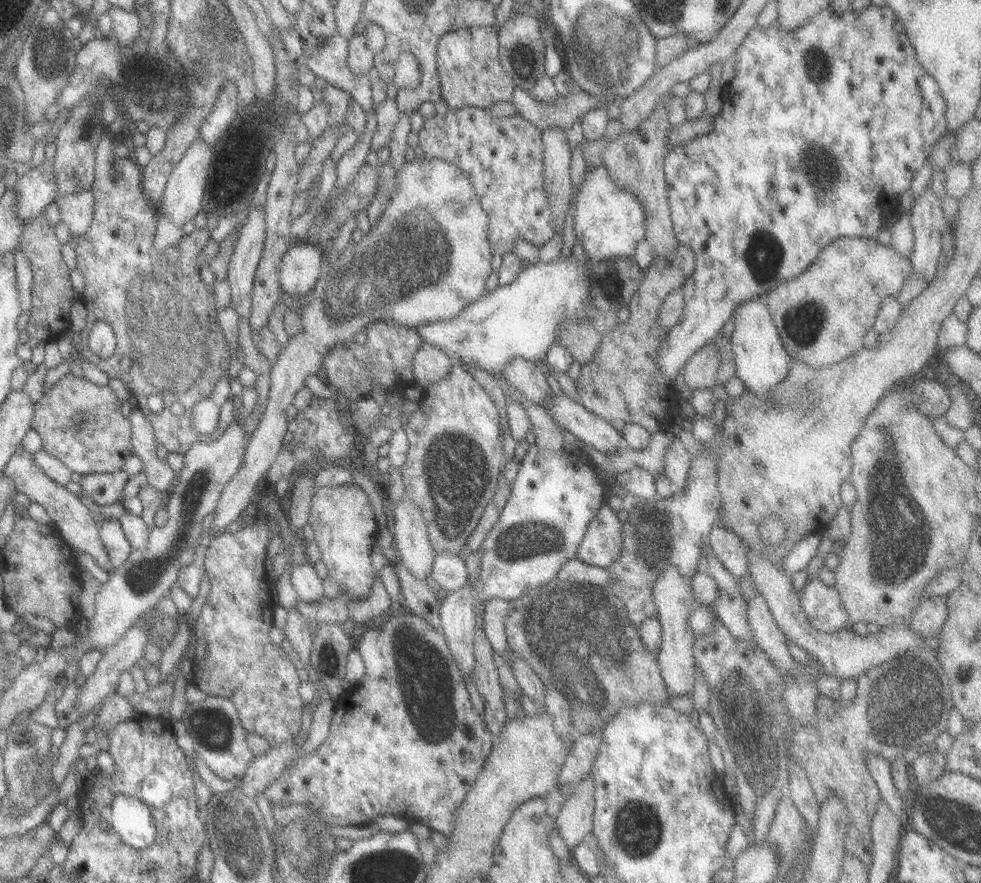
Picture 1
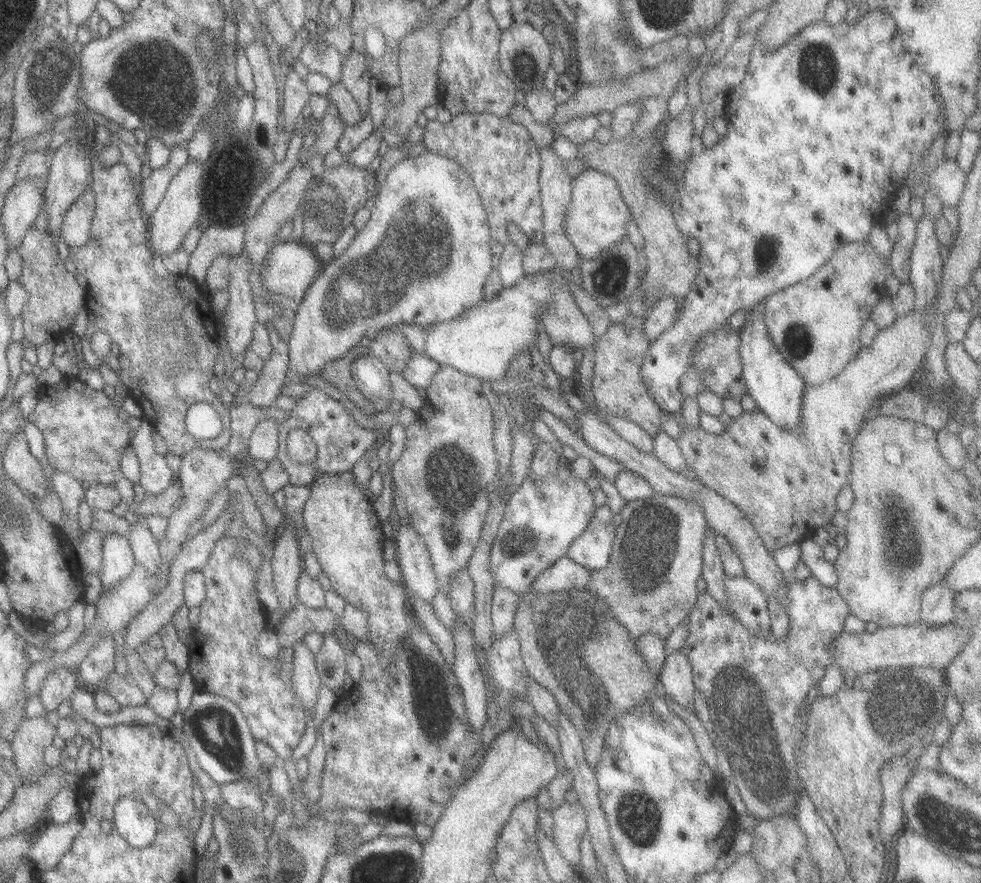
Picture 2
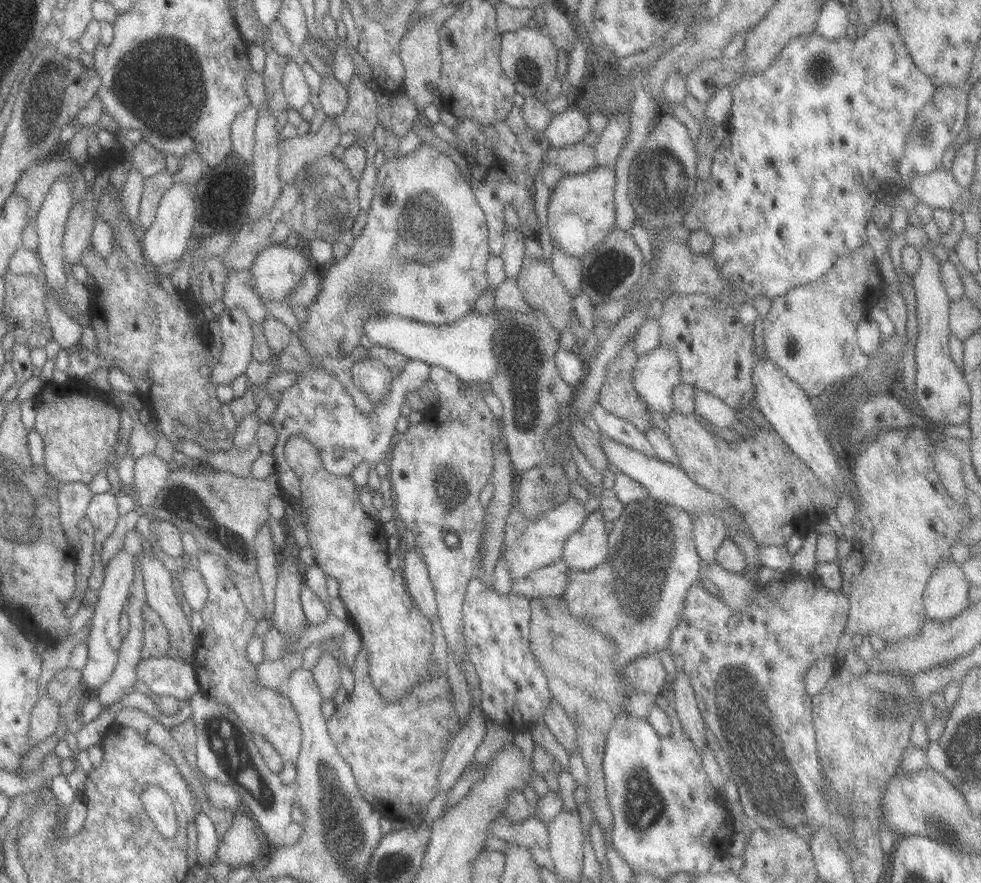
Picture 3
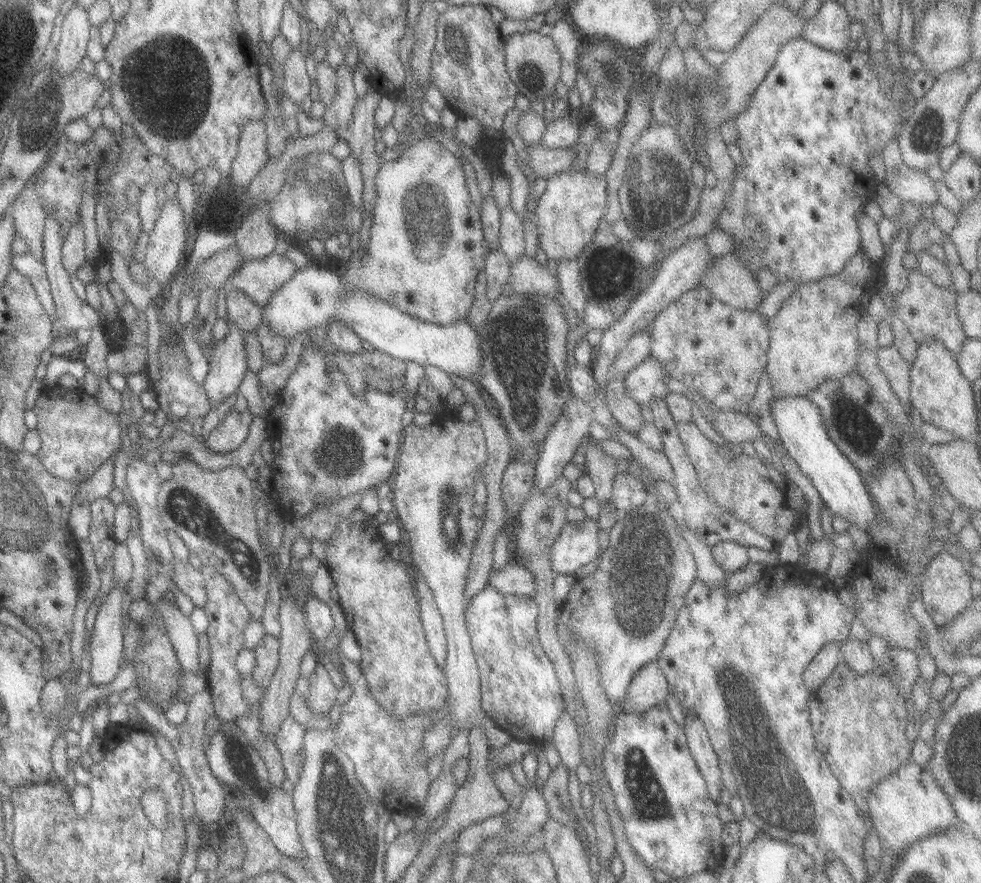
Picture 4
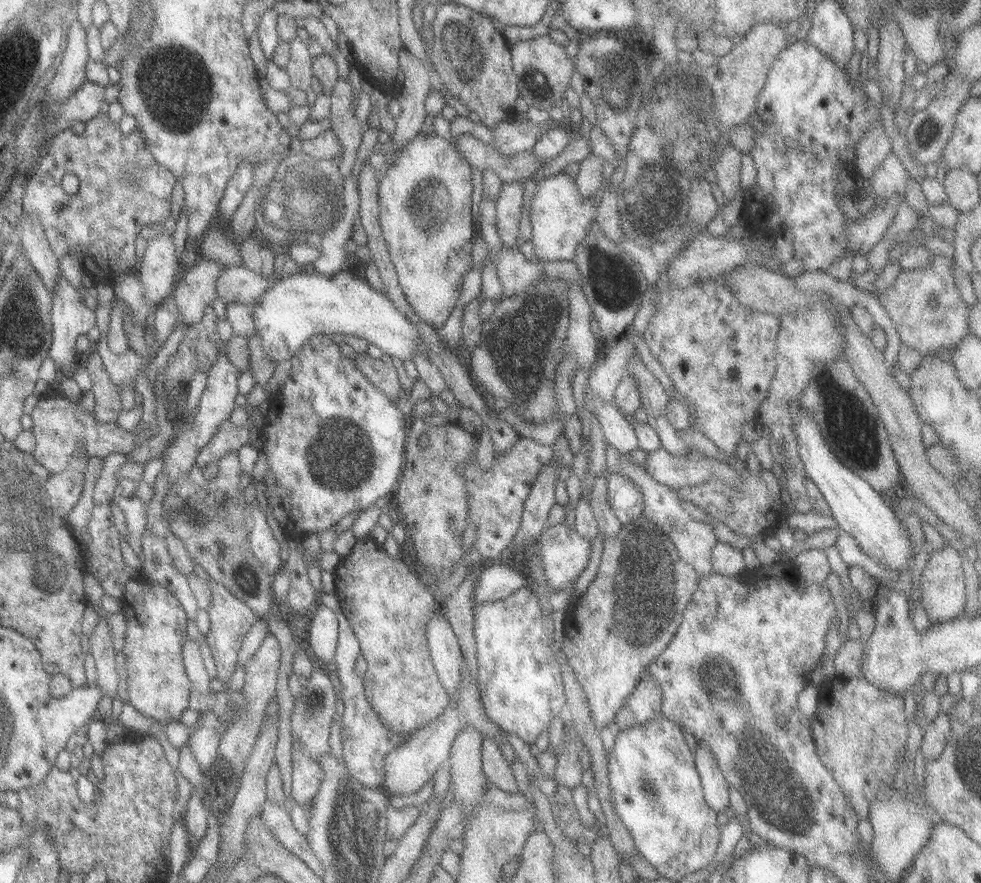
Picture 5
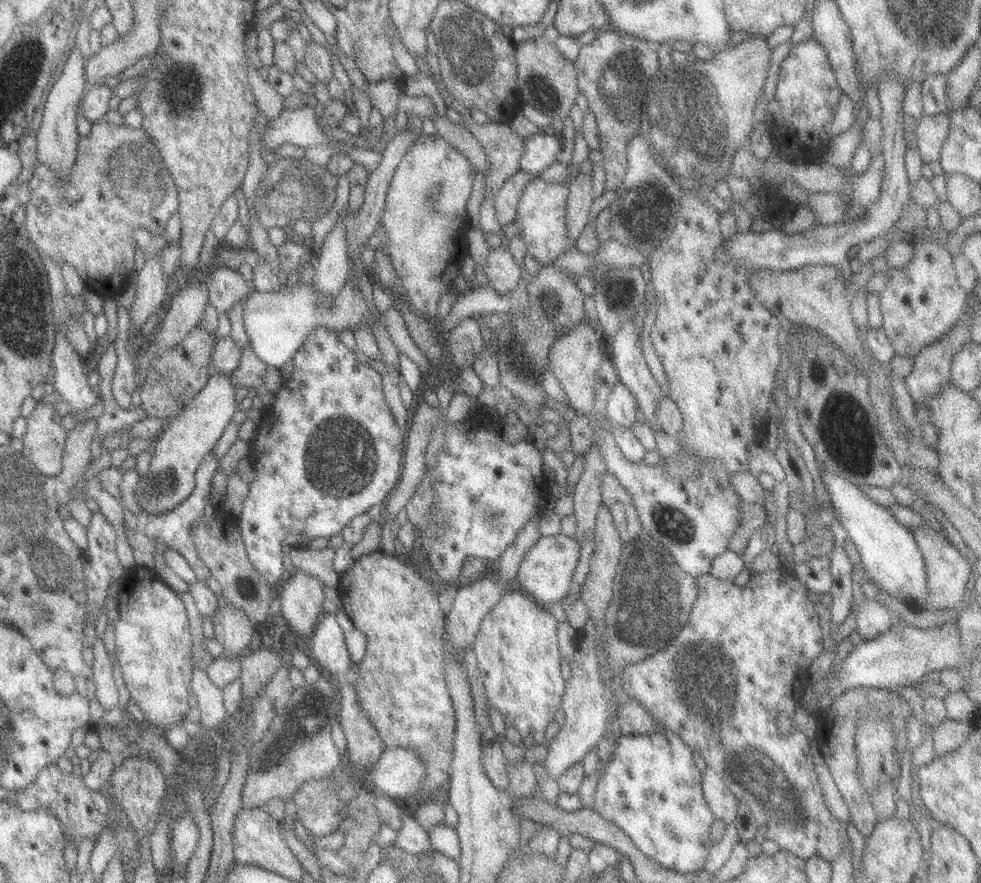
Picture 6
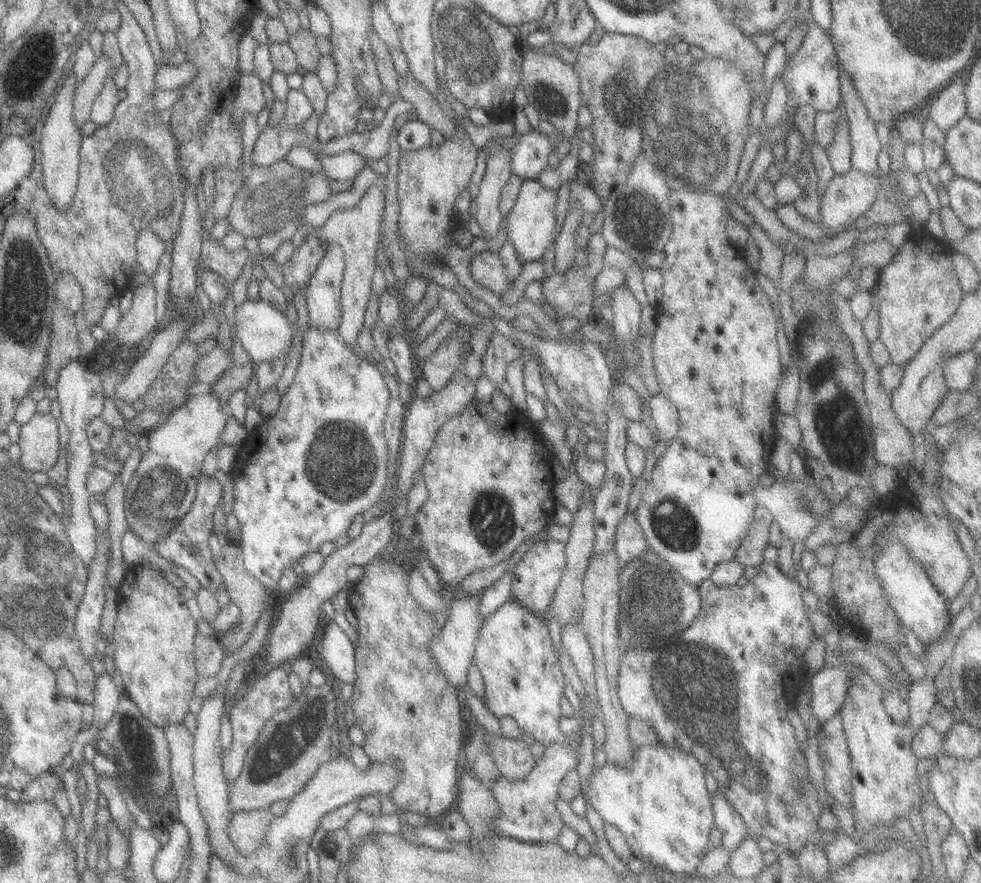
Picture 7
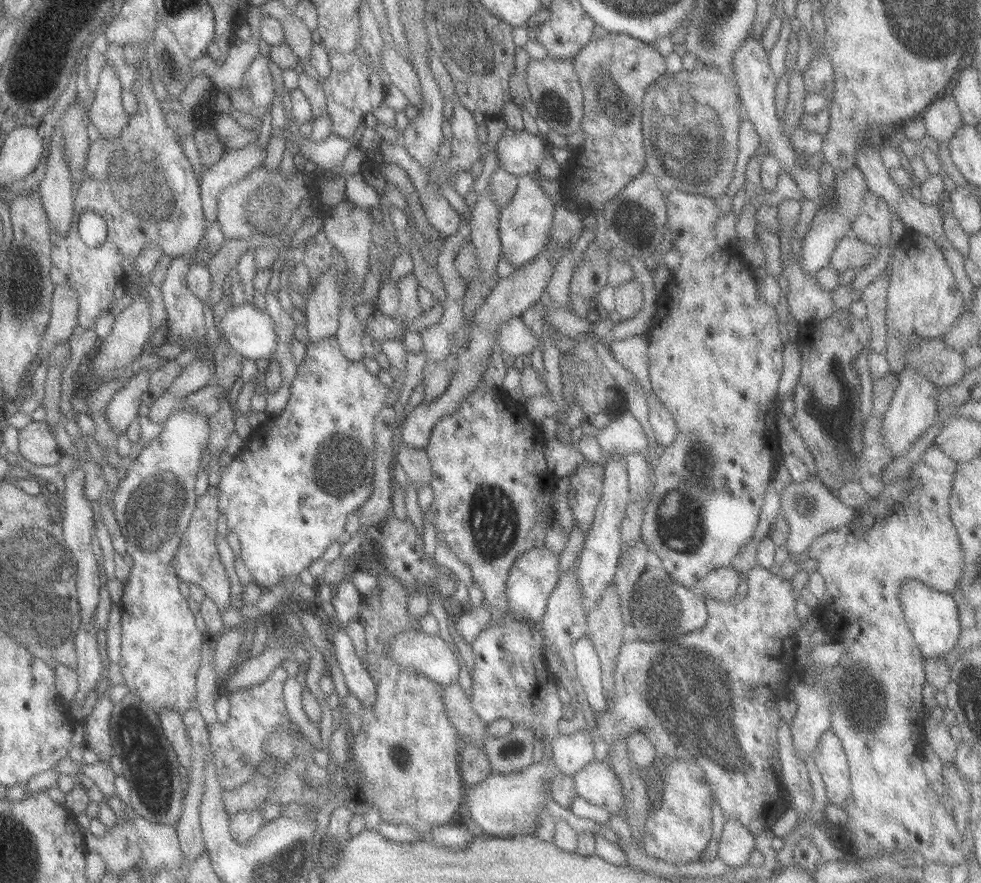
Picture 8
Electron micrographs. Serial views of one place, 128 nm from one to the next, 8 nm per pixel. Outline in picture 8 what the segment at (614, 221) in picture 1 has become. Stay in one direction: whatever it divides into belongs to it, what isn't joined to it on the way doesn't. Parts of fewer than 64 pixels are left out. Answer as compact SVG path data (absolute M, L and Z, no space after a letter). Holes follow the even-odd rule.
M532 175L517 177L516 189L513 196L499 209L497 223L500 254L514 268L533 260L547 242L548 230L553 220L555 205L552 200L541 191Z

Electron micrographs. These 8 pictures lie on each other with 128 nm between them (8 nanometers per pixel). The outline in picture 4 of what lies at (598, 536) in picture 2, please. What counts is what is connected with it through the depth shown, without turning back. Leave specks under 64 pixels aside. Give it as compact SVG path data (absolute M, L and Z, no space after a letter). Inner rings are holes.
M585 518L575 523L565 522L551 546L550 569L555 575L575 576L577 569L600 554L595 521Z

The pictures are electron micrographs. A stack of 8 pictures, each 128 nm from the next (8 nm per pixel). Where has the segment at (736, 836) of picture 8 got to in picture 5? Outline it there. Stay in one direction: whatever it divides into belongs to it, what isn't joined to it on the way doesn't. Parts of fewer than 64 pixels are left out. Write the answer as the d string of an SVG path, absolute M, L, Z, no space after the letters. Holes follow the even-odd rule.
M697 744L693 756L705 804L715 813L723 812L724 808L729 805L728 782L723 778L707 748Z

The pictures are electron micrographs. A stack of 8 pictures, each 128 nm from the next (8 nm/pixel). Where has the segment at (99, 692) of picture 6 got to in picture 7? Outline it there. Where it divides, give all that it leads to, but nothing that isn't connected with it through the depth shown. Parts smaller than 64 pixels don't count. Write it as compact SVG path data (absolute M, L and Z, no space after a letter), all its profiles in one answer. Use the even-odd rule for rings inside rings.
M106 672L103 675L95 676L93 694L91 704L93 715L90 724L101 732L112 717L120 694L116 691L112 677Z

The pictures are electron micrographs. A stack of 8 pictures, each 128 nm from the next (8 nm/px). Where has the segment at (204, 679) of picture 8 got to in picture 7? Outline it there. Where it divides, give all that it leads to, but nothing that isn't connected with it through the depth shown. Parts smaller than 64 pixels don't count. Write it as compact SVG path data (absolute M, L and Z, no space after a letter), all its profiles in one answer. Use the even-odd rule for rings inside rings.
M199 632L194 637L194 665L199 678L215 677L225 654L216 636L205 636Z

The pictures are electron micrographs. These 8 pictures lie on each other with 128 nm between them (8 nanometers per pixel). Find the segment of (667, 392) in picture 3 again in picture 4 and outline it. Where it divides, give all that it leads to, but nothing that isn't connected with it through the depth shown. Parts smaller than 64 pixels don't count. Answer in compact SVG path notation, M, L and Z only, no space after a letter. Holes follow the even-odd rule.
M649 356L623 377L625 395L640 408L649 407L653 400L664 400L667 394L664 376L668 374L652 356Z

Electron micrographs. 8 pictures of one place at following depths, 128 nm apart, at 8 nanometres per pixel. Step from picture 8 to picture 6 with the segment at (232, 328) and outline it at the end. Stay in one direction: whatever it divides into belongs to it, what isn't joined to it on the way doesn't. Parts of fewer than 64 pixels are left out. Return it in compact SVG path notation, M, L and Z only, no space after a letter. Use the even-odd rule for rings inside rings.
M295 279L282 286L277 292L257 292L251 290L242 301L242 323L247 335L248 347L255 356L266 366L278 369L292 358L295 351L303 344L305 337L317 327L325 327L340 332L342 330L354 331L355 327L365 325L368 328L369 313L362 299L362 295L355 285L348 284L348 279L341 287L339 294L330 306L320 308L316 305L316 294L311 283L300 284Z

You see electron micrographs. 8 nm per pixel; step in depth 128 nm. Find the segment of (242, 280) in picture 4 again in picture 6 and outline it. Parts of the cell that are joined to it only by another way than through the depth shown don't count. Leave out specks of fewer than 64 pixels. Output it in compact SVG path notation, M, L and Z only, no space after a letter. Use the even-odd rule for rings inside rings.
M209 267L204 279L208 304L217 312L226 312L237 301L243 301L251 292L252 285L237 270L225 267Z

